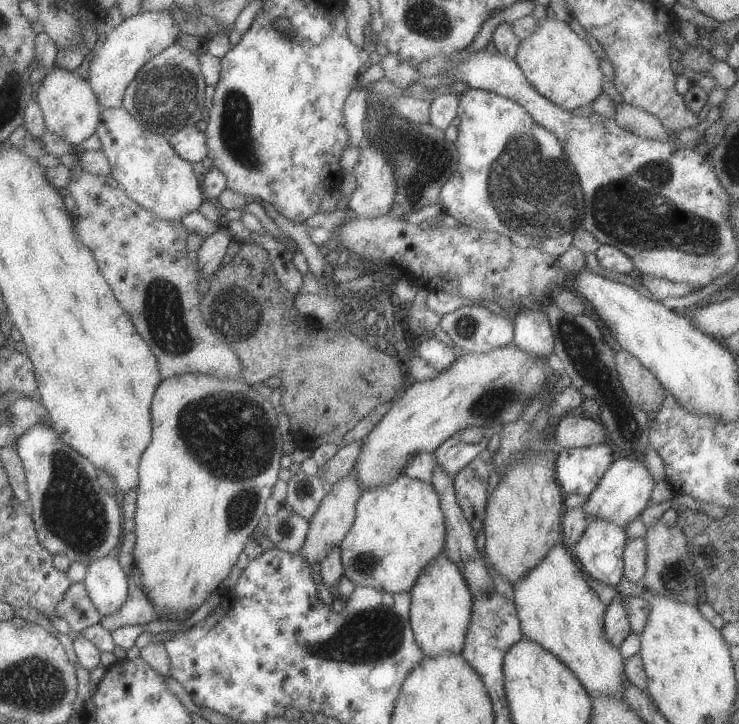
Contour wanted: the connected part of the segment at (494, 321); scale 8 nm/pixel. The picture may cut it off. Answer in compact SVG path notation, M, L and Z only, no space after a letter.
M475 303L444 314L439 328L466 353L486 354L513 342L513 323Z

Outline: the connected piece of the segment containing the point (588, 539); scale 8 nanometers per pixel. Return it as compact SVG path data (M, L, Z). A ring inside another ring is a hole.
M593 520L572 553L581 568L604 584L617 586L624 577L623 552L628 542L626 530L618 524Z

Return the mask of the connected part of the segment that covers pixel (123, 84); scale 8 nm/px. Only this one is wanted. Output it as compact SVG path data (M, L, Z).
M142 11L136 16L125 18L120 26L109 29L103 44L89 62L88 82L98 98L98 102L106 109L123 107L127 86L135 79L137 72L154 56L164 52L166 48L176 44L180 28L170 12Z

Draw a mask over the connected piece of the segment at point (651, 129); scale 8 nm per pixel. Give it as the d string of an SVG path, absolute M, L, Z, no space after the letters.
M628 103L616 104L616 116L614 119L624 130L630 130L632 134L640 138L648 138L666 142L670 138L670 133L660 118Z

